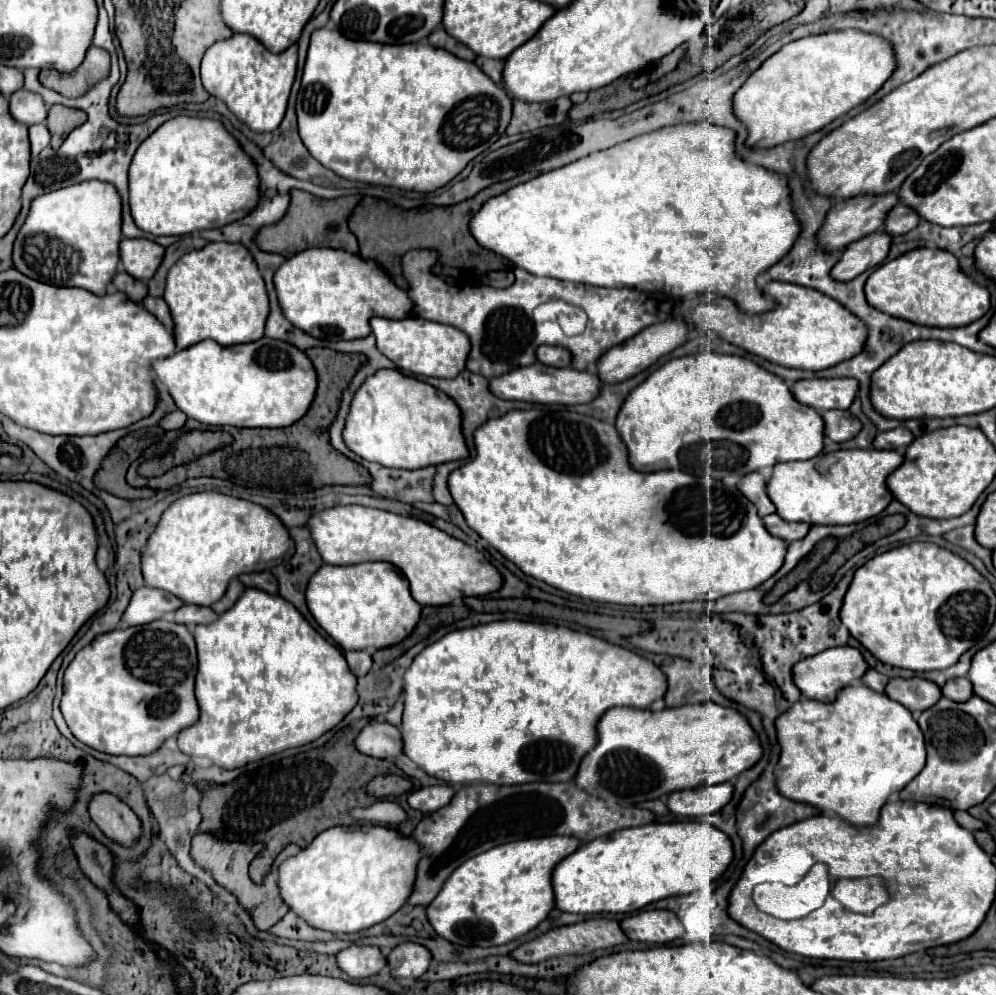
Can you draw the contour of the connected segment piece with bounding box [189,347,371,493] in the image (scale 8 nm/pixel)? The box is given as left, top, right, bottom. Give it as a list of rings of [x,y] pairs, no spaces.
[[[313,347],[307,349],[305,353],[313,361],[319,375],[317,397],[311,409],[307,411],[307,415],[297,423],[279,429],[227,427],[227,431],[235,437],[233,445],[223,447],[217,453],[217,457],[201,457],[201,461],[197,459],[191,461],[189,469],[193,469],[193,477],[201,477],[201,473],[213,473],[213,477],[225,477],[227,481],[233,481],[243,487],[261,487],[261,489],[275,489],[275,491],[289,491],[289,493],[305,493],[311,489],[319,489],[323,485],[369,485],[371,483],[369,471],[365,471],[359,463],[347,459],[335,449],[331,453],[331,443],[329,443],[331,407],[335,419],[343,391],[349,387],[353,375],[367,361],[367,357],[361,353],[341,353],[327,347]]]

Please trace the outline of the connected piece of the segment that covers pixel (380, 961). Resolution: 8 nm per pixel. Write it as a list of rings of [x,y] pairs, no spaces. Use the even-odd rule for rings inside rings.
[[[351,945],[337,953],[337,965],[355,979],[379,973],[387,965],[387,957],[375,945]]]

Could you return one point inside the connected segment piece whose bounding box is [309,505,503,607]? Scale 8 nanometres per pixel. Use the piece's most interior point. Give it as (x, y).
(440, 568)

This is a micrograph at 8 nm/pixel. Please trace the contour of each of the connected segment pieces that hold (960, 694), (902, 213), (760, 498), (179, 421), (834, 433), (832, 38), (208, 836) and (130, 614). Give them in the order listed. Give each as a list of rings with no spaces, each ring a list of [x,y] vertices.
[[[959,677],[959,679],[951,679],[943,685],[943,695],[951,701],[967,701],[973,695],[973,685],[967,677]]]
[[[901,203],[901,205],[895,205],[889,211],[883,229],[885,229],[885,233],[889,233],[889,235],[895,237],[895,235],[903,235],[903,233],[915,229],[917,223],[919,223],[919,215],[911,207],[907,207],[907,205]]]
[[[751,473],[745,475],[737,489],[741,489],[741,493],[745,493],[745,497],[749,497],[749,501],[753,501],[753,505],[757,507],[757,511],[761,513],[761,517],[775,513],[775,505],[771,503],[769,495],[767,495],[767,477],[761,473]]]
[[[173,411],[173,413],[169,413],[159,425],[169,431],[169,429],[183,429],[185,423],[187,423],[187,415],[181,413],[181,411]]]
[[[823,411],[823,421],[825,421],[825,435],[831,441],[847,441],[853,439],[861,431],[861,421],[851,415],[849,411]]]
[[[861,29],[827,31],[783,45],[735,93],[733,111],[747,125],[751,147],[775,147],[823,129],[867,101],[897,69],[891,41]]]
[[[197,833],[193,837],[191,849],[193,849],[193,859],[199,865],[211,869],[215,881],[219,885],[223,885],[225,889],[229,889],[231,893],[235,893],[239,897],[241,905],[251,911],[257,929],[261,929],[261,931],[271,929],[277,921],[281,921],[289,913],[289,905],[281,899],[279,887],[277,887],[277,869],[269,877],[265,877],[263,885],[255,885],[249,879],[249,873],[247,873],[249,863],[253,861],[253,857],[257,853],[261,853],[263,843],[235,843],[235,841],[223,841],[219,837],[215,837],[213,833]]]
[[[141,587],[133,593],[131,603],[123,615],[129,625],[145,625],[149,621],[161,619],[183,605],[179,597],[173,597],[161,589]]]

